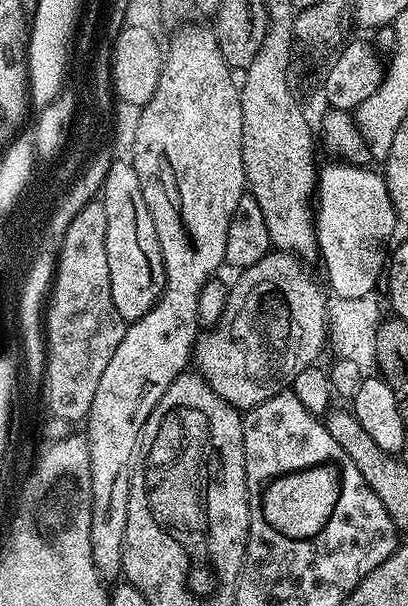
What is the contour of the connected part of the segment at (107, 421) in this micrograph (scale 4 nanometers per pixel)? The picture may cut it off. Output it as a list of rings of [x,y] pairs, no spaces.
[[[184,25],[180,32],[172,39],[172,44],[167,44],[164,57],[164,68],[158,81],[158,89],[154,89],[154,97],[144,107],[139,108],[136,119],[136,128],[132,131],[132,155],[130,161],[134,165],[134,173],[138,173],[138,185],[142,185],[142,197],[146,197],[146,209],[150,209],[150,217],[154,221],[154,233],[158,233],[158,245],[162,249],[164,262],[164,292],[162,297],[142,318],[129,322],[124,329],[122,342],[118,349],[114,349],[114,357],[110,357],[102,381],[98,381],[98,389],[94,392],[94,401],[90,405],[90,413],[86,420],[86,438],[90,449],[90,473],[92,474],[92,524],[90,525],[90,547],[94,553],[94,565],[98,569],[100,578],[105,581],[116,581],[122,575],[122,541],[126,537],[126,505],[130,505],[130,485],[132,484],[132,468],[134,456],[140,442],[140,434],[158,401],[162,401],[162,393],[170,389],[170,385],[189,366],[190,356],[193,354],[198,338],[198,299],[202,289],[217,273],[219,267],[225,266],[224,254],[226,253],[226,229],[230,229],[230,217],[234,217],[234,209],[238,201],[246,193],[246,180],[244,177],[244,162],[242,161],[242,133],[244,132],[244,118],[240,104],[240,92],[237,84],[232,84],[233,72],[222,57],[218,49],[218,41],[211,30],[200,25]]]

